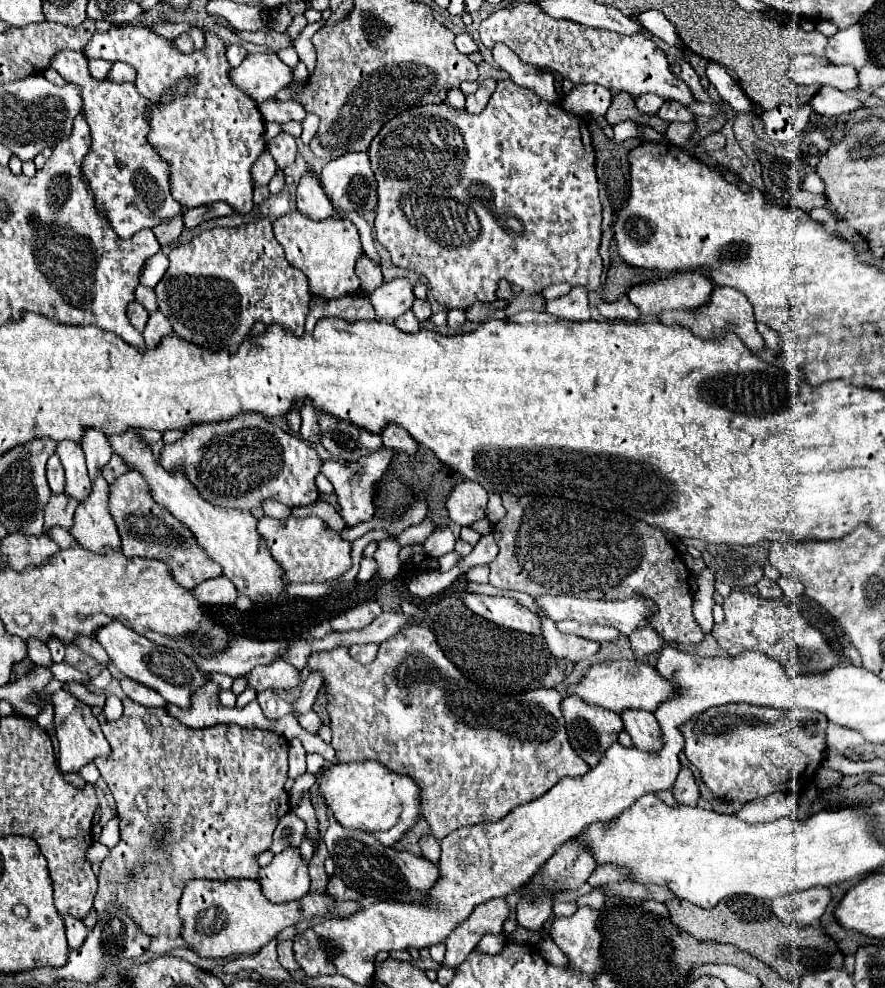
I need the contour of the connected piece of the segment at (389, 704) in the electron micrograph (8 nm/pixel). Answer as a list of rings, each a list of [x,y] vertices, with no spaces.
[[[410,627],[410,631],[402,631],[402,635],[396,635],[394,639],[388,639],[386,643],[380,645],[378,657],[374,659],[374,663],[370,665],[360,665],[352,659],[348,647],[338,645],[332,651],[320,651],[308,657],[308,669],[316,671],[322,675],[324,683],[322,687],[326,689],[326,711],[330,715],[330,729],[332,729],[332,747],[336,751],[336,759],[340,763],[350,763],[350,761],[378,761],[384,763],[388,769],[392,769],[394,773],[402,773],[408,777],[414,777],[422,789],[422,817],[428,821],[432,833],[442,839],[448,833],[452,833],[454,829],[466,827],[466,825],[476,825],[476,823],[484,823],[484,821],[498,821],[504,815],[508,815],[508,811],[512,811],[518,805],[530,803],[538,797],[542,797],[548,789],[552,789],[562,777],[566,775],[584,775],[590,765],[576,755],[576,751],[570,747],[568,743],[568,735],[566,735],[566,721],[560,709],[562,703],[562,695],[556,689],[534,689],[528,691],[524,695],[514,695],[514,697],[506,697],[506,695],[496,695],[492,691],[486,691],[478,685],[474,685],[472,681],[468,681],[442,653],[442,649],[438,647],[434,635],[430,629],[426,627]]]

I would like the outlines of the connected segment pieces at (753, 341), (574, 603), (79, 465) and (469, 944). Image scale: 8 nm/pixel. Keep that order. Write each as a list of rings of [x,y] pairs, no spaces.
[[[716,287],[710,295],[710,301],[706,305],[698,307],[698,311],[696,309],[690,309],[690,311],[674,309],[674,311],[664,311],[658,319],[664,325],[676,323],[676,325],[688,327],[688,329],[692,329],[692,333],[698,333],[698,337],[716,337],[724,329],[728,329],[728,331],[736,333],[744,341],[744,345],[754,353],[764,347],[764,341],[762,341],[760,333],[756,331],[756,319],[752,313],[752,305],[748,303],[748,299],[738,289],[732,289],[732,287]]]
[[[634,595],[626,601],[590,601],[590,599],[578,599],[578,597],[538,597],[536,605],[540,605],[546,611],[546,617],[554,621],[562,619],[574,619],[578,623],[596,623],[596,625],[608,625],[616,627],[622,635],[630,637],[634,631],[650,625],[650,617],[658,613],[658,607],[652,599]]]
[[[62,441],[56,449],[64,471],[66,471],[66,489],[64,493],[68,497],[74,497],[78,501],[84,501],[90,493],[90,477],[84,461],[84,451],[74,441]]]
[[[490,899],[478,907],[474,907],[472,915],[460,923],[444,941],[446,943],[446,957],[444,967],[456,967],[466,959],[466,955],[476,947],[476,943],[486,933],[500,933],[502,923],[508,917],[508,907],[504,899]]]

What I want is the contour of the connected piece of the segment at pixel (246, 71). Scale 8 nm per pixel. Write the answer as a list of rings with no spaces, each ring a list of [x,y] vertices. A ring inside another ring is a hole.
[[[248,55],[240,67],[230,69],[230,81],[258,105],[272,99],[278,89],[290,85],[294,69],[282,63],[276,55]]]

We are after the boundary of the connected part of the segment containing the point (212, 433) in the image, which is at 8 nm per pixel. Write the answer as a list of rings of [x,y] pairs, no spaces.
[[[242,413],[222,423],[190,427],[182,439],[164,447],[160,463],[170,471],[184,465],[202,497],[222,507],[250,511],[258,509],[268,497],[288,507],[300,507],[318,499],[315,479],[322,467],[318,453],[306,441],[268,423],[258,413]]]

